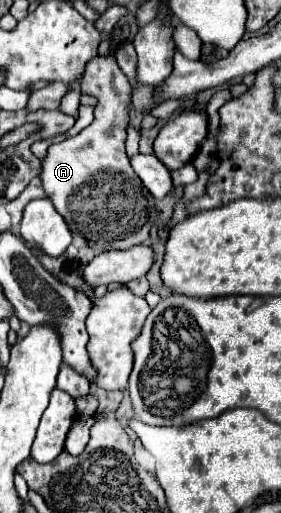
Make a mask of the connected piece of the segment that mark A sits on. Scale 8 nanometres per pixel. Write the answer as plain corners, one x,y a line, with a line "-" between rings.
115,56
107,58
93,58
87,64
81,94
97,96
99,104
95,108
95,120
83,128
77,136
67,138
59,144
49,148
49,156
43,160
41,180
47,192
47,198
53,202
55,210
65,218
69,230
73,234
81,234
91,248
99,250
127,250
131,246
143,244
149,240
151,228
159,218
155,208
155,200
151,192
143,186
139,176
133,172
129,158
125,154
125,138
127,138
127,124
129,124
129,110
131,110
131,84
127,82
125,74
117,66

